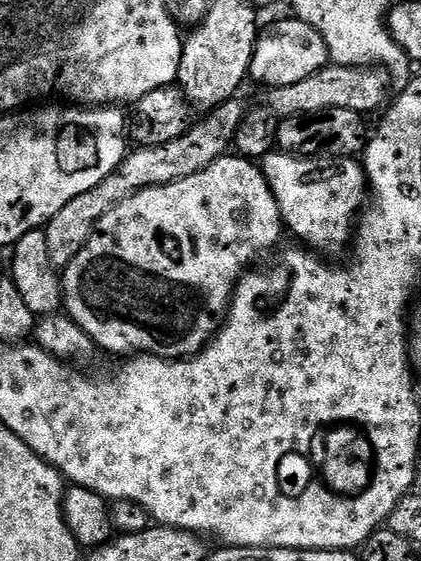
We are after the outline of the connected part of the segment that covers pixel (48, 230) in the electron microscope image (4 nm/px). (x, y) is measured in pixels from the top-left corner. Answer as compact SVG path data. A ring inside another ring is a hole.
M239 99L227 100L211 109L201 124L193 123L188 131L173 141L158 145L156 148L137 147L129 151L122 163L111 172L101 184L94 186L86 194L78 194L54 218L49 220L43 229L46 234L46 246L50 246L50 262L57 270L68 267L70 262L84 248L84 243L97 231L101 218L111 208L135 195L143 188L157 188L163 184L172 184L182 178L190 178L190 174L198 174L198 170L206 170L215 160L220 159L233 147L238 126L246 117L246 109L239 104Z

